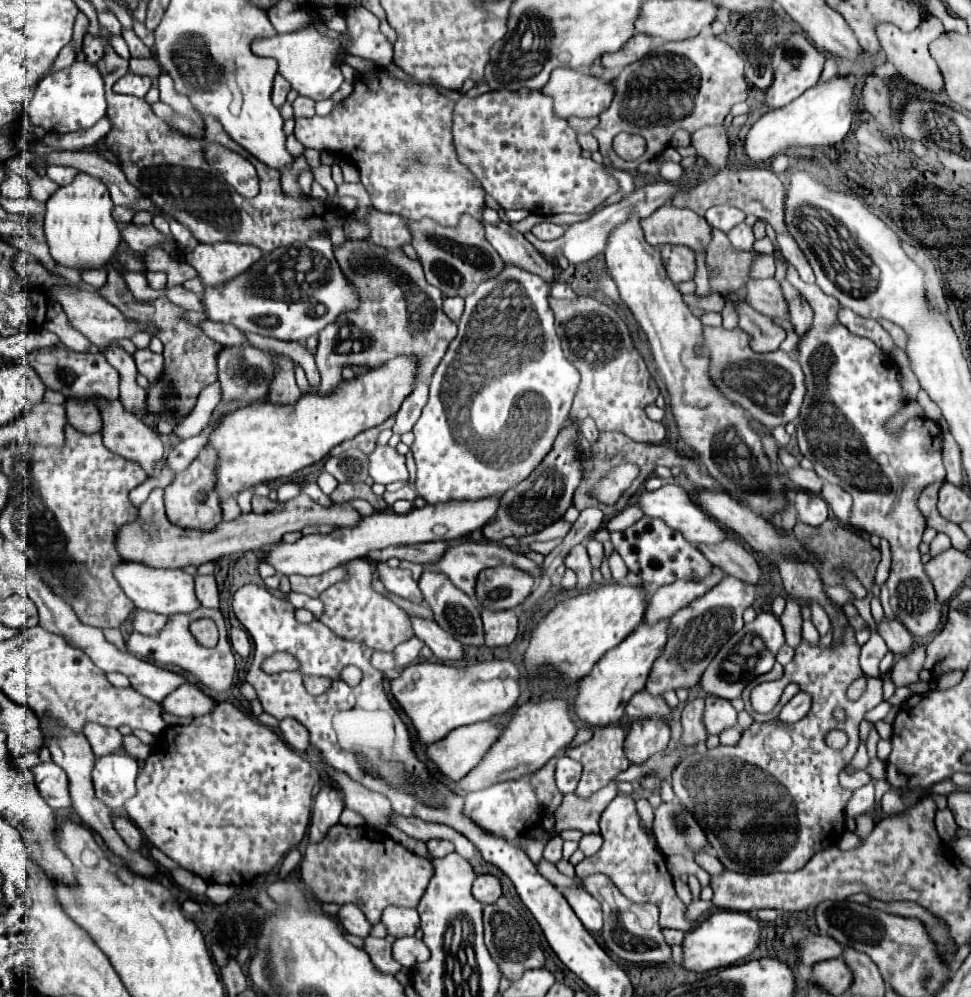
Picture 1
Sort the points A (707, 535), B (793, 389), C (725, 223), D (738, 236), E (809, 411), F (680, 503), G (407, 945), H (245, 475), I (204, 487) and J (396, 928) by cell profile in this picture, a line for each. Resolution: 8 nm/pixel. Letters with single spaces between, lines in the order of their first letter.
A F
B
C
D
E
G
H
I
J

